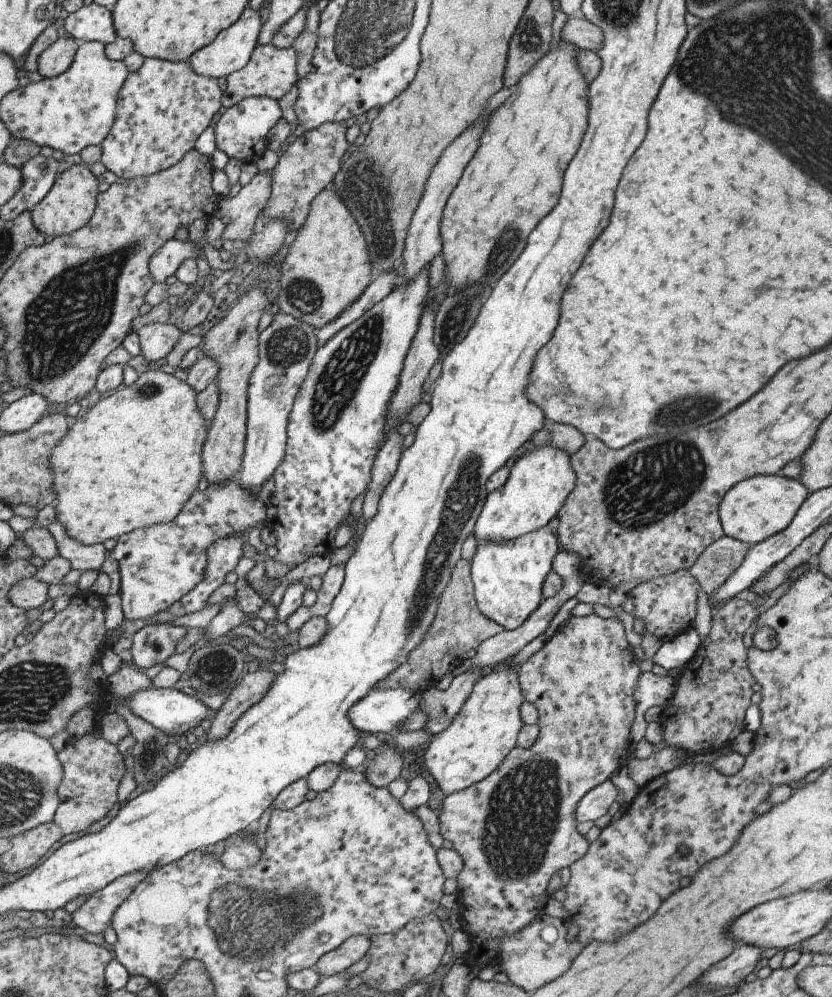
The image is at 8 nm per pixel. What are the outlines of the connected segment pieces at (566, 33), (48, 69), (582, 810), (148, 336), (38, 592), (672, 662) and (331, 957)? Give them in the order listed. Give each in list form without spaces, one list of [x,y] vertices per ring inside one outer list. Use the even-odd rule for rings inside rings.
[[[578,14],[568,18],[560,36],[566,43],[582,50],[596,51],[603,41],[602,31]]]
[[[68,35],[58,37],[39,55],[37,71],[46,78],[62,74],[72,64],[79,45],[80,42]]]
[[[610,779],[595,786],[578,802],[575,812],[577,822],[594,822],[598,820],[616,802],[616,796],[618,796],[618,789]]]
[[[151,323],[142,327],[137,334],[140,339],[141,355],[149,361],[166,360],[183,332],[176,325]]]
[[[36,576],[20,580],[10,588],[8,600],[16,608],[24,608],[26,611],[38,608],[46,603],[49,598],[49,585],[46,582],[42,582],[40,578],[36,578]]]
[[[695,626],[666,640],[652,656],[654,665],[663,666],[666,670],[684,669],[694,658],[700,648],[701,640],[696,633]]]
[[[352,935],[336,950],[322,955],[314,966],[315,971],[320,976],[332,976],[350,968],[371,949],[372,939],[369,936],[374,935]]]

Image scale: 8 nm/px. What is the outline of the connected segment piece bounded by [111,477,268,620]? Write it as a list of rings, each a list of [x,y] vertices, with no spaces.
[[[238,478],[208,485],[205,490],[196,489],[185,502],[180,514],[166,524],[157,524],[134,529],[118,538],[111,552],[119,564],[121,588],[119,596],[124,617],[129,620],[146,619],[165,611],[188,594],[200,580],[204,580],[207,569],[207,550],[210,545],[221,539],[244,535],[245,537],[257,524],[266,524],[267,505],[252,491],[243,489]]]

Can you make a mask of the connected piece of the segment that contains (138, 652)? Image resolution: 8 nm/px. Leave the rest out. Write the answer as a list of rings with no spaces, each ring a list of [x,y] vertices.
[[[169,623],[144,626],[131,638],[134,642],[132,644],[132,659],[134,664],[141,670],[148,670],[148,668],[152,668],[156,664],[162,664],[172,654],[176,653],[176,644],[180,644],[184,640],[188,629],[186,626],[174,626],[174,624]]]

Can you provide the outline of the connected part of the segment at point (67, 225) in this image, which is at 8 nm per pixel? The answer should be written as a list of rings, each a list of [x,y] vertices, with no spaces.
[[[85,164],[72,165],[56,177],[48,194],[31,210],[34,226],[45,236],[67,235],[90,220],[97,205],[98,178]]]

